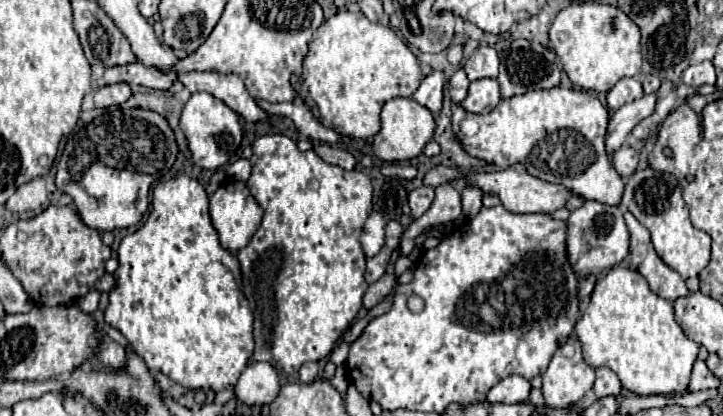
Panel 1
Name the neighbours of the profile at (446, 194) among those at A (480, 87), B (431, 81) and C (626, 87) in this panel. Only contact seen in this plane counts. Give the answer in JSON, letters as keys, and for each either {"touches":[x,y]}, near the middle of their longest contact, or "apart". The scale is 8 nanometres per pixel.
{"A":"apart","B":"apart","C":"apart"}

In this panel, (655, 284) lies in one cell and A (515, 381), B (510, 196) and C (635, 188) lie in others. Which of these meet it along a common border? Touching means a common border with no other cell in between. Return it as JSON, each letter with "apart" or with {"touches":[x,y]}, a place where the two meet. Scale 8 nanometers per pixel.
{"A":"apart","B":"apart","C":{"touches":[653,245]}}

